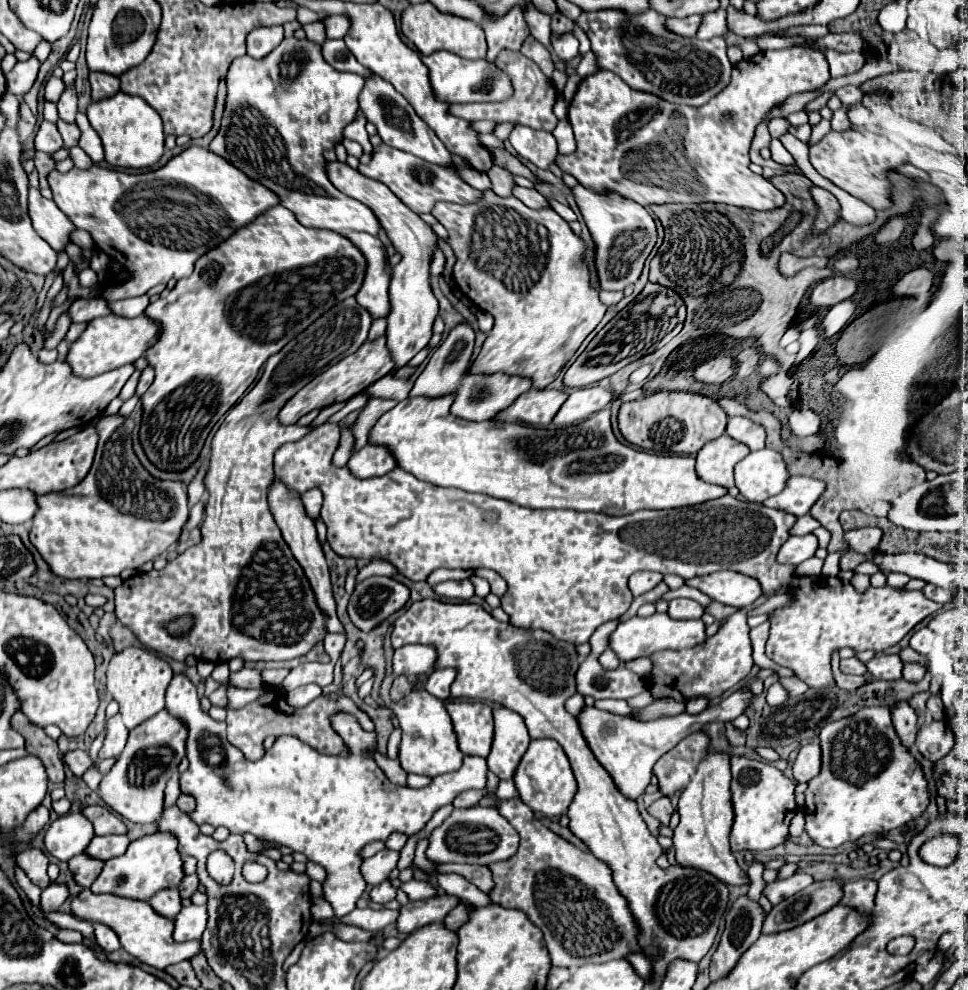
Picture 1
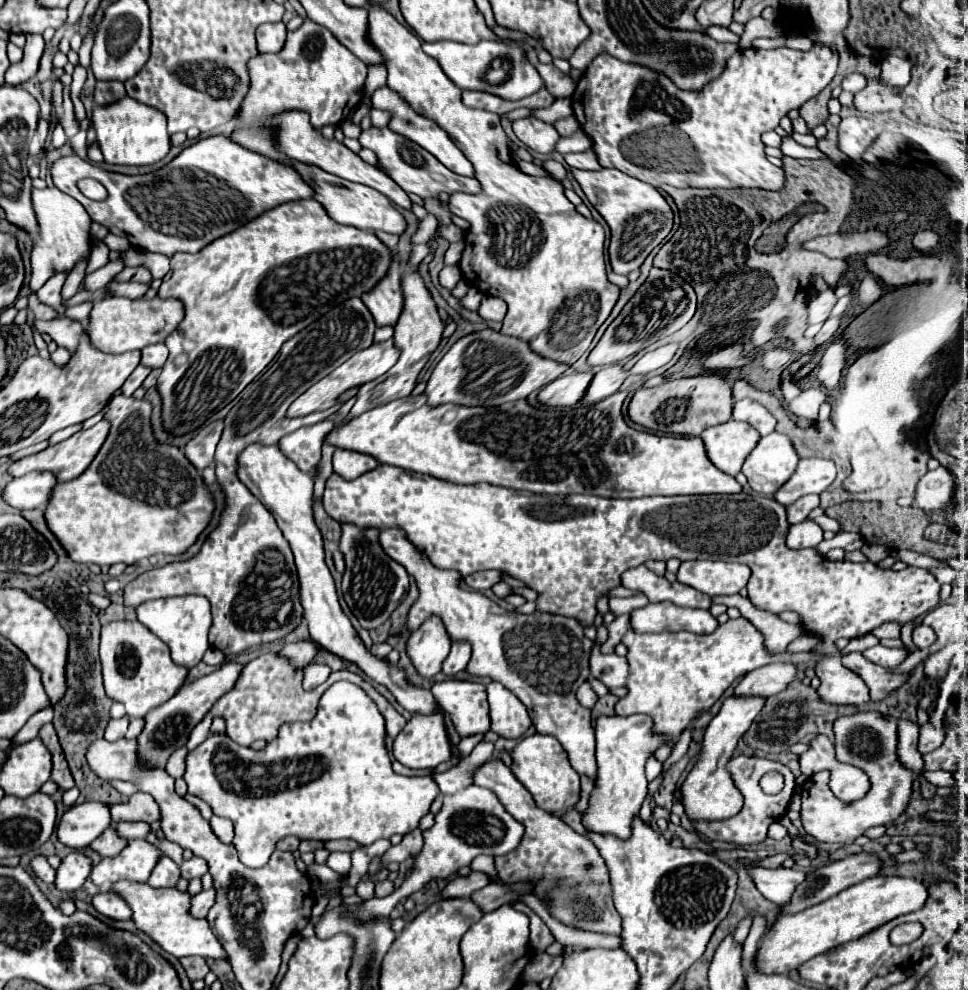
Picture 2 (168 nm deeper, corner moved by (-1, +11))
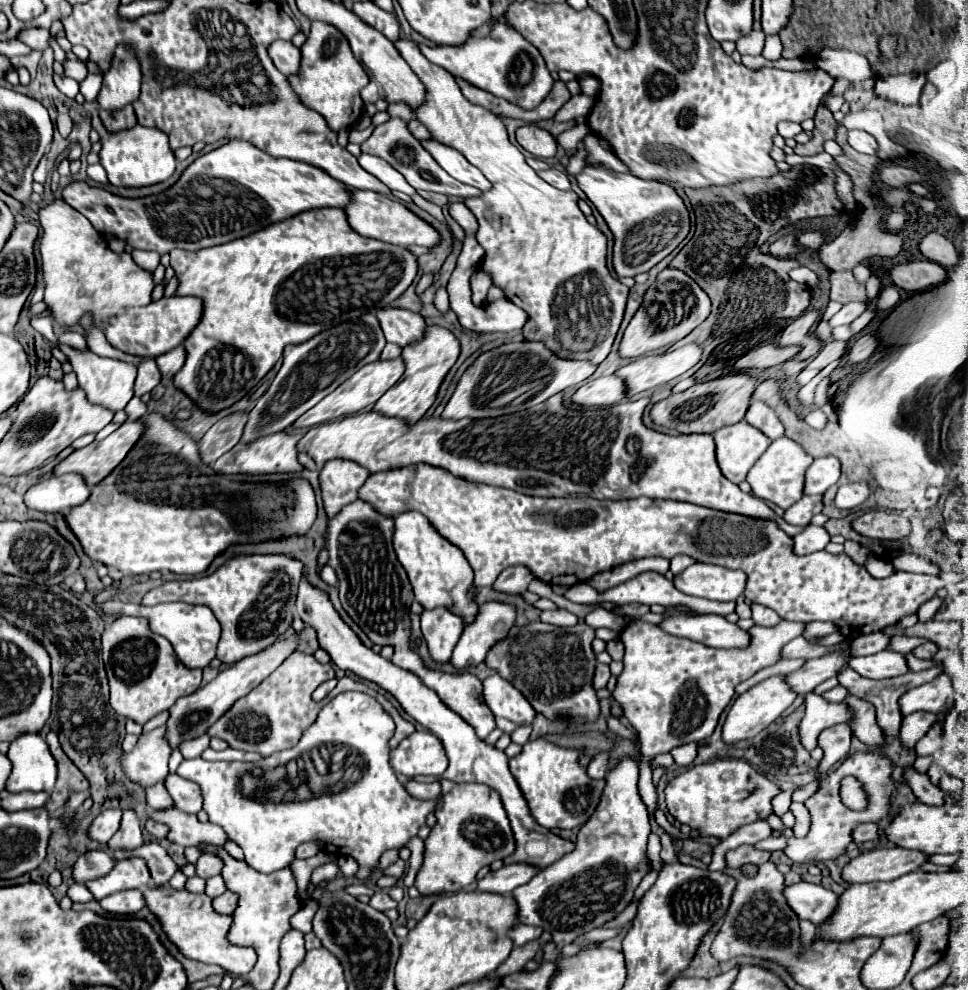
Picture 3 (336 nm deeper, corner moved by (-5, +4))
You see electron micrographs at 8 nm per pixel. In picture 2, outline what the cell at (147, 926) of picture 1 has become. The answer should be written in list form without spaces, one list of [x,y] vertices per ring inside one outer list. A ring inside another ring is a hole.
[[[116,881],[110,885],[110,891],[116,891],[122,899],[126,899],[128,907],[132,909],[132,921],[136,929],[146,933],[152,941],[156,941],[166,953],[174,957],[198,955],[198,957],[224,957],[226,953],[218,943],[216,935],[212,933],[206,919],[190,917],[190,895],[180,893],[178,889],[154,889],[148,883],[134,883],[134,881]]]

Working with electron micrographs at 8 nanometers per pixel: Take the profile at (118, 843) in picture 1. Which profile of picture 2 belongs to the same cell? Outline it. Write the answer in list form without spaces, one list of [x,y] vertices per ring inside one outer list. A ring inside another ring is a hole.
[[[122,821],[122,823],[116,823],[116,833],[130,841],[130,839],[138,839],[138,837],[146,837],[150,831],[150,825],[148,823],[136,823],[136,821]]]

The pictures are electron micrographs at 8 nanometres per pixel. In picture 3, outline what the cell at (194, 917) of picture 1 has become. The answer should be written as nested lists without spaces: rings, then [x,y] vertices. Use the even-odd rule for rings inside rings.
[[[228,890],[228,892],[224,892],[222,896],[214,898],[212,906],[214,906],[214,910],[220,912],[220,914],[232,914],[232,910],[236,910],[236,902],[238,902],[236,894]]]

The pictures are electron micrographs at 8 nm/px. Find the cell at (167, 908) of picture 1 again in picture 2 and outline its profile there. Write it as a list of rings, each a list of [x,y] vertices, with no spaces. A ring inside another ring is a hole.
[[[164,855],[158,861],[156,869],[152,871],[152,875],[148,879],[148,885],[156,887],[156,889],[162,889],[162,887],[176,887],[178,881],[180,881],[180,869],[178,869],[178,865],[170,857]]]

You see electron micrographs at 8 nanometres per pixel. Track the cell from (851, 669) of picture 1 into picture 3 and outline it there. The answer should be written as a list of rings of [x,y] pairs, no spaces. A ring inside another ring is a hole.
[[[934,664],[932,668],[920,670],[920,672],[912,672],[912,670],[910,670],[910,672],[904,674],[904,676],[896,676],[896,678],[888,678],[888,680],[868,680],[868,678],[862,678],[860,674],[856,674],[852,668],[844,668],[844,670],[840,672],[840,676],[838,676],[838,682],[840,682],[840,686],[844,686],[852,696],[862,698],[862,700],[874,704],[874,708],[876,708],[876,722],[878,722],[878,726],[882,728],[882,732],[884,732],[886,736],[898,736],[900,724],[902,724],[902,714],[900,714],[900,708],[898,708],[900,696],[902,696],[904,692],[908,692],[910,688],[916,688],[916,686],[920,686],[920,684],[930,682],[930,680],[936,678],[938,674],[942,674],[942,664]]]

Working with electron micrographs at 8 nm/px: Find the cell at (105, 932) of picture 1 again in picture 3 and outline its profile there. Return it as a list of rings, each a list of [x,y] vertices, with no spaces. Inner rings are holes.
[[[122,890],[122,894],[102,898],[100,906],[110,914],[136,914],[144,908],[144,894],[140,890]]]

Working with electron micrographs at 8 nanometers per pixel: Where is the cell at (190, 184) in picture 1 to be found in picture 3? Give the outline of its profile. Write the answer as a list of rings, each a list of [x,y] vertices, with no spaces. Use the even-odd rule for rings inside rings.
[[[230,140],[228,144],[194,160],[186,168],[186,172],[180,176],[180,180],[172,186],[172,190],[168,190],[166,194],[128,200],[128,198],[114,196],[106,192],[104,188],[92,188],[86,182],[72,182],[64,188],[62,198],[74,210],[84,214],[98,232],[124,238],[130,246],[138,250],[142,248],[142,250],[154,250],[158,254],[166,254],[174,248],[194,252],[194,250],[226,244],[236,238],[248,236],[254,230],[262,230],[274,222],[296,216],[304,210],[324,208],[324,206],[344,208],[350,202],[350,190],[344,182],[334,180],[328,172],[312,164],[304,164],[298,160],[286,160],[286,158],[274,158],[248,142]]]

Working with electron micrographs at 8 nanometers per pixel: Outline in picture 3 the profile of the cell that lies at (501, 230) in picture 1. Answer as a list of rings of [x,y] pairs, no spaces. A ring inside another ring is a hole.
[[[398,40],[398,42],[394,42],[394,46],[396,46],[398,52],[402,54],[402,58],[410,64],[410,68],[418,74],[418,78],[424,82],[428,94],[426,94],[426,102],[424,102],[418,110],[412,110],[412,108],[408,108],[406,104],[398,102],[398,104],[389,104],[387,109],[388,114],[390,114],[392,118],[394,118],[394,116],[404,118],[406,122],[410,122],[412,118],[418,118],[422,124],[428,126],[428,130],[432,132],[434,140],[442,142],[444,146],[450,146],[450,148],[458,150],[458,152],[460,152],[460,154],[462,154],[472,166],[476,166],[480,172],[484,172],[484,176],[492,182],[492,190],[490,190],[490,192],[484,192],[484,194],[478,196],[478,198],[464,200],[464,204],[472,210],[472,214],[478,218],[478,224],[480,224],[480,228],[476,230],[476,240],[478,240],[478,244],[486,250],[484,260],[482,260],[480,266],[482,266],[486,272],[492,274],[494,284],[500,286],[500,288],[506,292],[506,298],[508,298],[510,302],[514,302],[516,306],[520,306],[522,310],[526,310],[528,316],[530,316],[530,318],[528,318],[528,324],[524,326],[524,338],[526,338],[526,340],[540,340],[540,342],[544,342],[544,344],[546,344],[554,354],[558,354],[560,358],[568,358],[568,360],[588,360],[588,362],[592,362],[592,364],[600,364],[600,362],[610,354],[610,350],[612,350],[612,344],[614,344],[616,332],[618,332],[620,322],[622,322],[622,316],[624,316],[626,298],[628,298],[628,288],[626,288],[624,284],[620,284],[616,278],[612,278],[610,272],[608,272],[608,268],[606,268],[606,238],[604,238],[604,234],[602,234],[596,226],[592,226],[592,224],[586,222],[582,210],[578,208],[578,194],[576,194],[576,192],[572,192],[572,190],[562,192],[562,190],[550,186],[548,182],[544,182],[544,180],[542,180],[542,178],[540,178],[540,176],[538,176],[538,174],[526,164],[524,154],[522,154],[522,152],[520,152],[520,150],[508,140],[506,126],[504,126],[502,118],[498,118],[496,114],[492,114],[492,112],[488,112],[488,110],[484,110],[484,108],[480,108],[480,106],[468,102],[468,100],[462,96],[462,92],[460,92],[460,88],[458,88],[454,76],[448,74],[444,68],[440,68],[440,66],[428,62],[428,60],[422,56],[422,52],[418,50],[418,46],[416,46],[412,40]]]

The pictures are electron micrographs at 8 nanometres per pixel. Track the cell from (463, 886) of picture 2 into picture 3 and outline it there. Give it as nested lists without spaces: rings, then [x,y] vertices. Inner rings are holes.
[[[524,862],[520,864],[508,864],[500,870],[488,872],[482,880],[478,880],[478,890],[482,892],[494,892],[494,894],[510,894],[514,888],[530,882],[536,876],[536,866],[528,866]]]

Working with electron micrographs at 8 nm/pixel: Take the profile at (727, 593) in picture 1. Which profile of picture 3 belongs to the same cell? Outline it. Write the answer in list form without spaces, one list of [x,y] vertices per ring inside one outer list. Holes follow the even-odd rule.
[[[696,562],[674,576],[674,586],[688,596],[730,602],[744,592],[746,574],[742,570],[728,570],[716,564]]]

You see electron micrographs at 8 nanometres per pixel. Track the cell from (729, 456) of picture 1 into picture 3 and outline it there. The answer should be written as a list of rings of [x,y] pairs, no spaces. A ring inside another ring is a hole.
[[[742,420],[738,424],[724,426],[718,432],[714,432],[714,442],[722,474],[730,482],[740,484],[772,440],[764,436],[758,428]]]

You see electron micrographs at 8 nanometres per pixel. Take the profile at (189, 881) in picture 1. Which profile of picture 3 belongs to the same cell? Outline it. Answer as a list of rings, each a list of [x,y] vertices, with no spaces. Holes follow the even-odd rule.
[[[206,852],[206,854],[202,854],[202,856],[198,858],[198,862],[196,862],[196,872],[198,872],[200,878],[208,880],[208,878],[220,874],[220,872],[222,872],[222,866],[224,866],[224,862],[222,862],[220,856],[216,856],[216,854],[212,854],[212,852]]]

